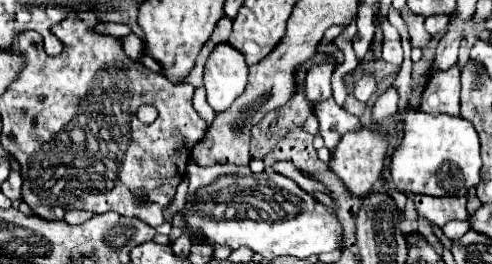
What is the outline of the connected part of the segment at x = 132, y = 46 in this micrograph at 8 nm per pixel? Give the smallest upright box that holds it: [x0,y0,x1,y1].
[121,33,144,59]

